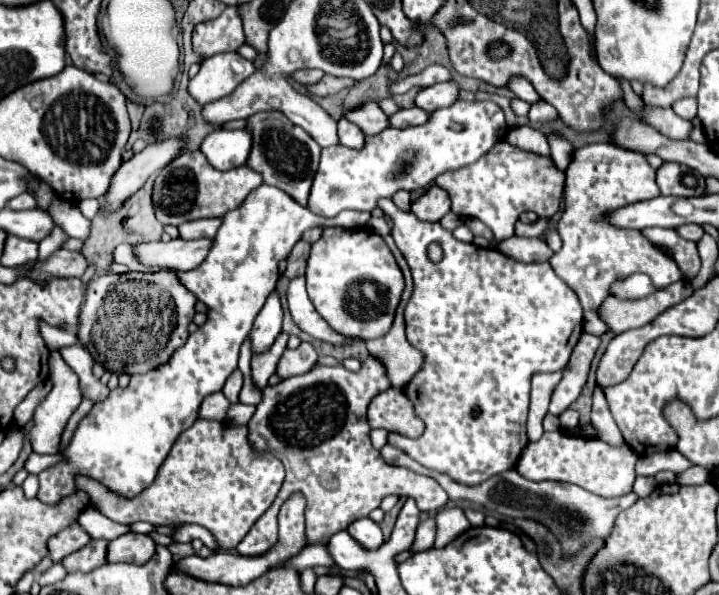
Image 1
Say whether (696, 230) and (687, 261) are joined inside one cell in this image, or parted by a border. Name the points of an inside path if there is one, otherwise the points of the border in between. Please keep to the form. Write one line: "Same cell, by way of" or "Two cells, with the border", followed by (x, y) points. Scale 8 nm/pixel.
Two cells, with the border (675, 229), (680, 234), (680, 237), (683, 237), (685, 240), (688, 241), (693, 241), (697, 244)

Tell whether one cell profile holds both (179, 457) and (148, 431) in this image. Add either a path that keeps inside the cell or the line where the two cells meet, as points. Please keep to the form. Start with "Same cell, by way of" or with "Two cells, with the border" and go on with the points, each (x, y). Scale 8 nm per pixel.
Two cells, with the border (157, 475), (163, 467), (164, 461), (168, 458), (170, 451), (173, 449), (176, 439), (179, 439), (179, 436), (189, 429)

